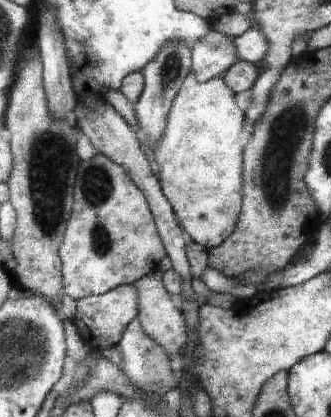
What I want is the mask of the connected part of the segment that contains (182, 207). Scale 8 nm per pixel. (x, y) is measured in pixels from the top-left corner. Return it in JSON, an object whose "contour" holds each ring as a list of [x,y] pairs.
{"contour":[[[191,73],[170,108],[166,133],[151,151],[162,191],[173,205],[178,222],[193,241],[208,249],[225,242],[238,226],[243,172],[239,142],[245,119],[222,76],[199,83]]]}

